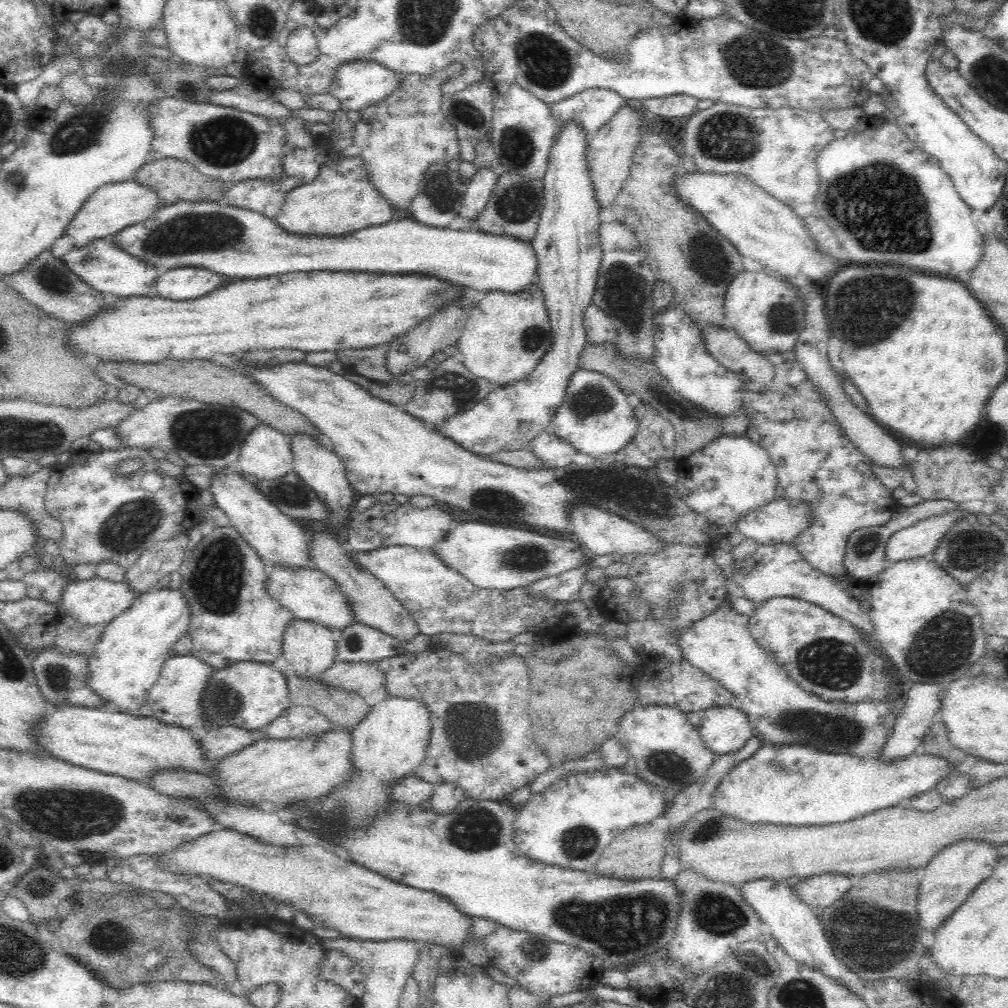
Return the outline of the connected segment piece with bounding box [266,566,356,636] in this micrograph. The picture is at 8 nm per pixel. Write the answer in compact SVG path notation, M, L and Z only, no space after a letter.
M289 566L267 567L268 588L266 591L272 595L284 608L292 613L298 620L308 620L324 625L339 635L344 628L354 624L354 611L346 597L342 595L336 581L318 569L290 568Z

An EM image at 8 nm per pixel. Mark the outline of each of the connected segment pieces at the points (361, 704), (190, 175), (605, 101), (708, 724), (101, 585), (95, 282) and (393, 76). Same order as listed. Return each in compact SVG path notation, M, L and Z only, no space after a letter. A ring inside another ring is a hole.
M284 654L280 655L273 664L286 676L291 705L303 705L304 707L314 708L334 727L346 728L352 731L353 728L361 724L371 712L371 707L366 704L365 698L362 698L358 694L328 687L328 685L324 685L324 682L320 682L320 678L308 679L308 677L298 677L292 670Z
M158 159L149 160L138 172L135 178L138 183L146 188L157 192L162 205L174 204L176 200L192 200L192 202L218 202L229 186L224 186L222 182L212 182L210 178L204 176L193 164L185 160L178 159ZM218 190L220 190L220 198L218 198Z
M588 88L574 96L551 104L552 116L559 126L564 121L575 120L583 130L585 141L589 142L596 133L608 124L608 120L626 104L619 94L607 88Z
M713 707L687 714L707 750L726 755L741 750L754 735L746 714L734 707Z
M100 578L90 580L75 580L68 582L61 598L62 615L67 615L77 620L82 626L108 624L126 612L134 604L134 591L128 581L112 582Z
M111 238L99 239L80 248L74 247L62 260L89 287L116 297L146 296L150 287L158 280L158 273L152 266L124 252Z
M374 61L348 62L336 70L328 92L340 101L345 112L362 111L398 90L405 76Z

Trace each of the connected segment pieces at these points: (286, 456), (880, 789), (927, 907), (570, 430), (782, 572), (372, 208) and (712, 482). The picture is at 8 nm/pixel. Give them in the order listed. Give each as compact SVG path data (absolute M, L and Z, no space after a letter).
M258 423L244 439L233 467L254 480L270 481L285 476L294 468L289 436Z
M764 743L754 756L737 764L713 792L712 808L722 815L746 824L782 824L782 826L824 826L860 818L864 814L896 805L906 805L919 794L936 789L938 782L957 770L958 764L931 755L910 756L908 759L882 761L880 756L862 761L860 757L816 751L808 745L774 745Z
M960 840L946 846L925 867L917 896L918 920L922 930L936 932L942 922L963 905L968 896L984 882L996 868L1001 856L997 847L983 840Z
M578 369L571 377L565 390L564 398L551 418L547 431L570 443L580 455L600 458L604 454L617 454L630 444L638 428L635 409L627 394L609 376L601 372Z
M792 544L759 545L753 554L743 560L732 563L732 578L727 579L726 590L733 600L748 598L757 606L765 600L776 597L788 597L804 600L822 607L824 610L850 622L858 632L873 636L872 625L868 615L861 609L858 594L852 590L861 587L860 583L850 580L838 582L834 576L826 576L823 572L812 568L812 565L800 554Z
M353 151L352 154L350 153L350 156L338 158L338 160L328 160L326 164L320 166L320 174L312 182L301 184L298 188L291 190L285 197L284 204L274 220L280 228L291 234L316 237L340 237L367 227L387 224L395 220L396 216L398 215L394 212L394 209L388 205L386 199L380 197L380 193L368 180L362 159L357 152Z
M745 434L720 436L684 459L686 459L688 468L691 469L686 470L685 483L675 484L678 495L696 514L704 516L704 521L708 522L710 526L722 526L728 531L737 530L736 522L742 516L746 516L748 512L758 510L776 499L776 484L778 484L776 465L772 463L767 450L752 442Z

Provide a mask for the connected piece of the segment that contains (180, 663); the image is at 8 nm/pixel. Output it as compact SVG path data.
M187 654L168 657L168 660L163 662L155 684L148 690L146 704L152 709L152 717L164 724L190 729L196 740L204 736L210 728L202 715L200 704L210 674L212 668L197 656Z

